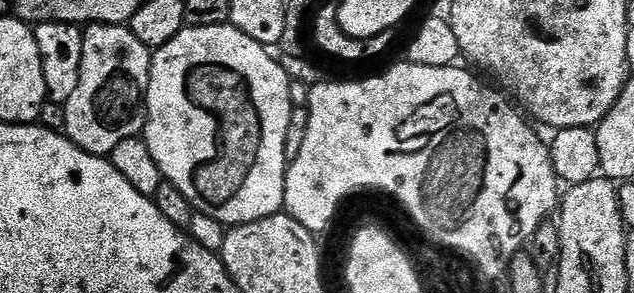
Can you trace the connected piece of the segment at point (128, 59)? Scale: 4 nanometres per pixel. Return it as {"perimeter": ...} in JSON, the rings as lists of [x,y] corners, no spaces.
{"perimeter":[[[96,22],[83,30],[81,78],[77,80],[77,92],[73,92],[73,96],[69,96],[69,100],[63,108],[65,133],[68,140],[90,154],[109,156],[113,152],[113,148],[117,148],[117,144],[121,144],[121,140],[129,140],[142,135],[152,53],[152,47],[141,44],[141,40],[137,40],[137,36],[133,36],[133,32],[126,25],[114,26]]]}

